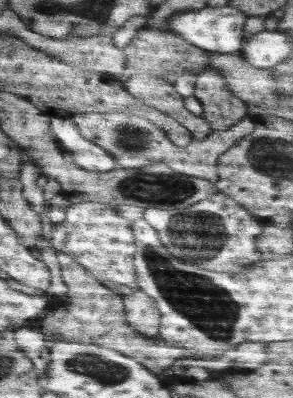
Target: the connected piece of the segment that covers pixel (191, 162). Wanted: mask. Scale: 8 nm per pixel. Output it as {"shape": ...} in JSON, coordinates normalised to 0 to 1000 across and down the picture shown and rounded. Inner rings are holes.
{"shape":[[[304,281],[256,286],[242,294],[273,337],[324,364],[355,374],[392,402],[396,422],[468,425],[526,410],[567,410],[590,430],[625,440],[666,440],[737,460],[744,445],[744,394],[812,362],[867,327],[867,302],[850,289],[823,296],[778,327],[724,329],[689,352],[655,352],[645,364],[597,364],[553,319],[532,317],[505,299],[420,281],[338,284]]]}

